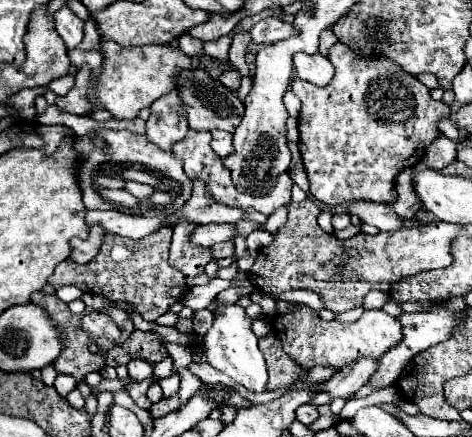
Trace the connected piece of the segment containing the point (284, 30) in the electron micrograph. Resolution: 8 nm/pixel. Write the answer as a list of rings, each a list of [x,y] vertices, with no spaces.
[[[265,18],[251,28],[251,38],[255,44],[273,44],[293,36],[293,24],[279,18]]]

